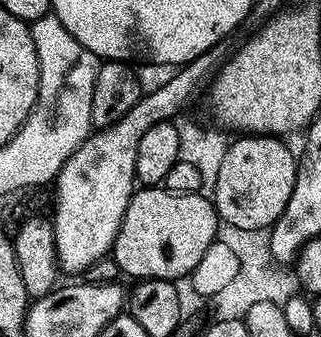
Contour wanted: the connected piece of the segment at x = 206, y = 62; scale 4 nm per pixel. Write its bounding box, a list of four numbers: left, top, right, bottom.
[51,40,232,273]

